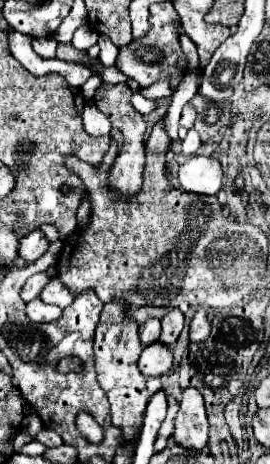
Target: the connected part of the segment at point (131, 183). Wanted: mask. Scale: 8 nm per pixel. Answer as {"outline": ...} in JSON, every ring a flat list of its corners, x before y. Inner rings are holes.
{"outline":[[103,83,95,95,93,95,93,103,95,107,105,113,109,117,109,121,113,123,113,127,117,127,121,133,123,133,123,147,121,147,121,153,117,155,115,159,115,165,111,169,111,189,117,191,119,195,123,197,131,197,135,195,137,189,141,189,141,171,143,171,143,165,145,165,145,143,143,143,143,137,145,137,145,119,141,113,137,113,131,105,131,89,129,85,109,85,109,83]]}

